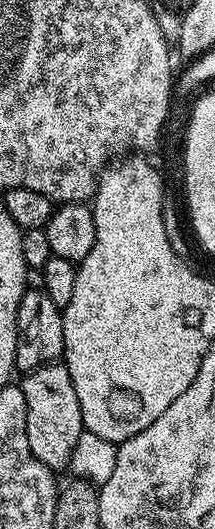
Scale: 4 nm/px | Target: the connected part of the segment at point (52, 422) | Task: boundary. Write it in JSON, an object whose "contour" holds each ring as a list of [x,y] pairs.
{"contour":[[[56,361],[27,370],[21,378],[24,404],[28,404],[28,448],[32,448],[32,456],[48,469],[65,471],[72,460],[76,440],[80,440],[84,429],[80,400],[76,400],[76,388],[72,388],[72,376],[68,376],[68,368],[61,361]]]}

